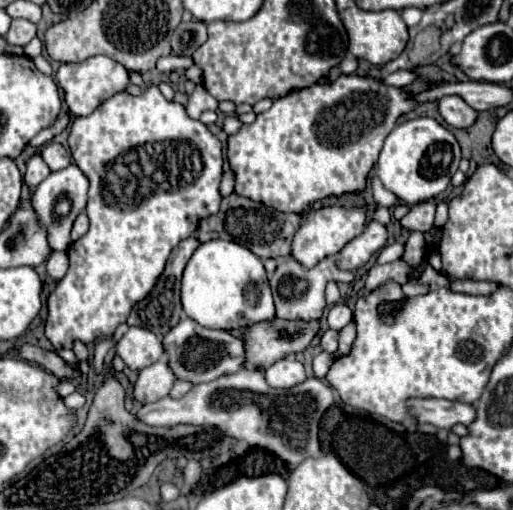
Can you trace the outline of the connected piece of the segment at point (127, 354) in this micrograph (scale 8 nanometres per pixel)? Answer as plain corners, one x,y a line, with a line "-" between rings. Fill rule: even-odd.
129,327
129,331
117,343
117,355
133,371
141,371
163,357
161,339
147,329

